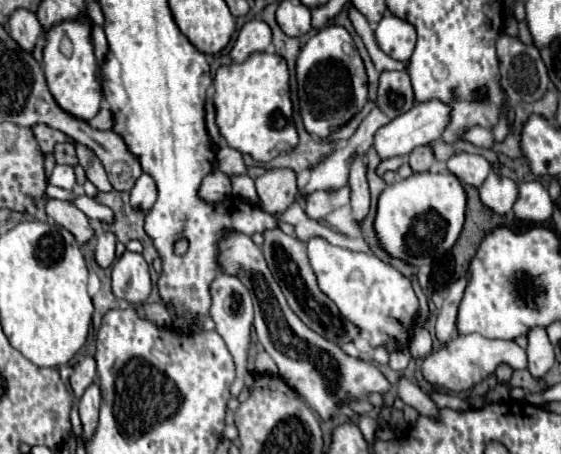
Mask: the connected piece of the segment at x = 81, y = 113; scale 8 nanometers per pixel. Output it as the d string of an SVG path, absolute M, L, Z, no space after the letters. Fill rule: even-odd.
M75 19L75 21L63 21L55 27L51 27L45 35L45 47L43 47L43 61L45 61L45 79L47 87L55 99L55 103L69 115L91 121L103 103L101 95L101 83L97 83L97 61L93 55L93 43L91 43L91 21L89 19ZM63 37L69 37L73 43L73 55L65 57L59 51L59 43Z

